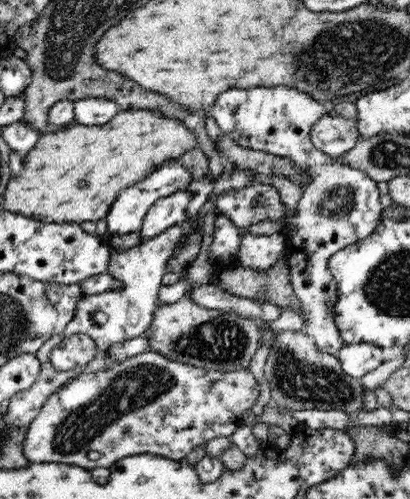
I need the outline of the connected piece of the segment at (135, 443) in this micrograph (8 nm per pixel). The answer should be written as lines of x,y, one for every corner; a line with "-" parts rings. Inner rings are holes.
149,348
147,351
139,353
139,355
127,357
127,359
120,361
118,364
112,365
107,371
76,376
47,398
37,417
28,425
25,439
23,439
23,456
33,463
63,463
88,470
95,469
95,467
110,468
114,462
119,461
121,458
142,453
155,454
170,460
181,461
197,446
205,446
213,438
222,438
234,432
241,424
243,411
251,409
255,405
255,401
259,397
259,385
255,381
253,373
249,369
240,369
232,372
221,373
220,371
173,361
167,359
158,351

